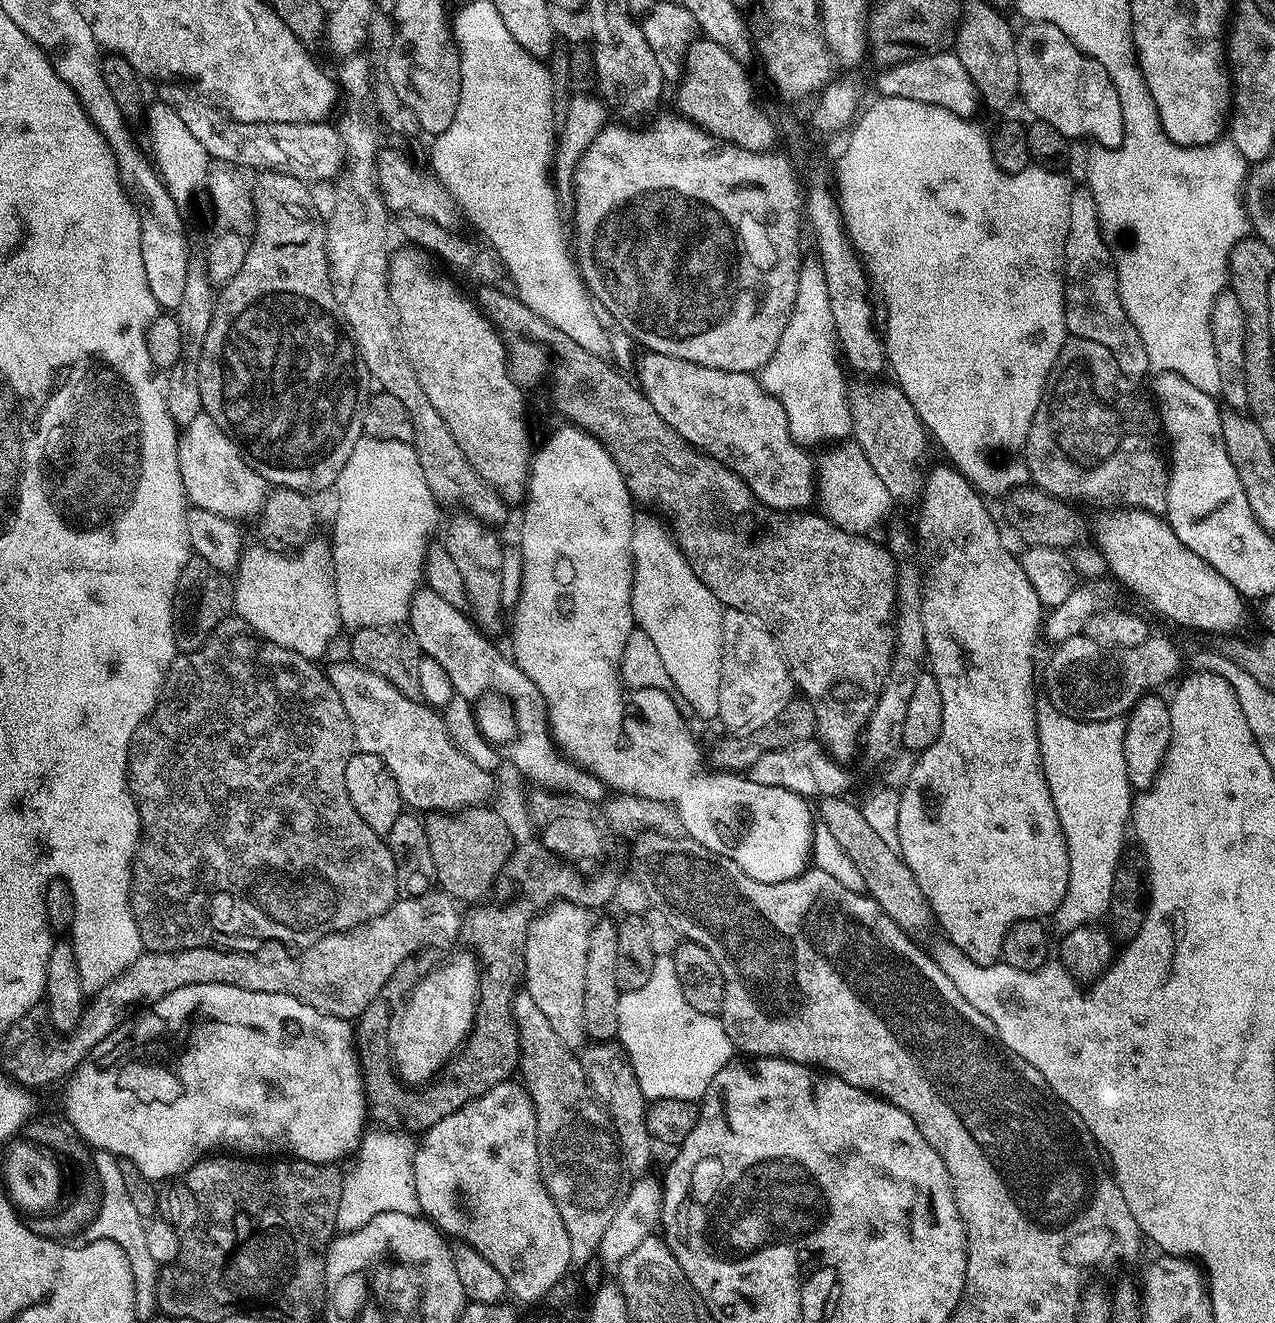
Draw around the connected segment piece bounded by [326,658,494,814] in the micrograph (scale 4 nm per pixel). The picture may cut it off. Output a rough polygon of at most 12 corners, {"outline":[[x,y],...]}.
{"outline":[[351,658],[327,665],[356,748],[424,814],[480,806],[493,777],[443,715]]}

